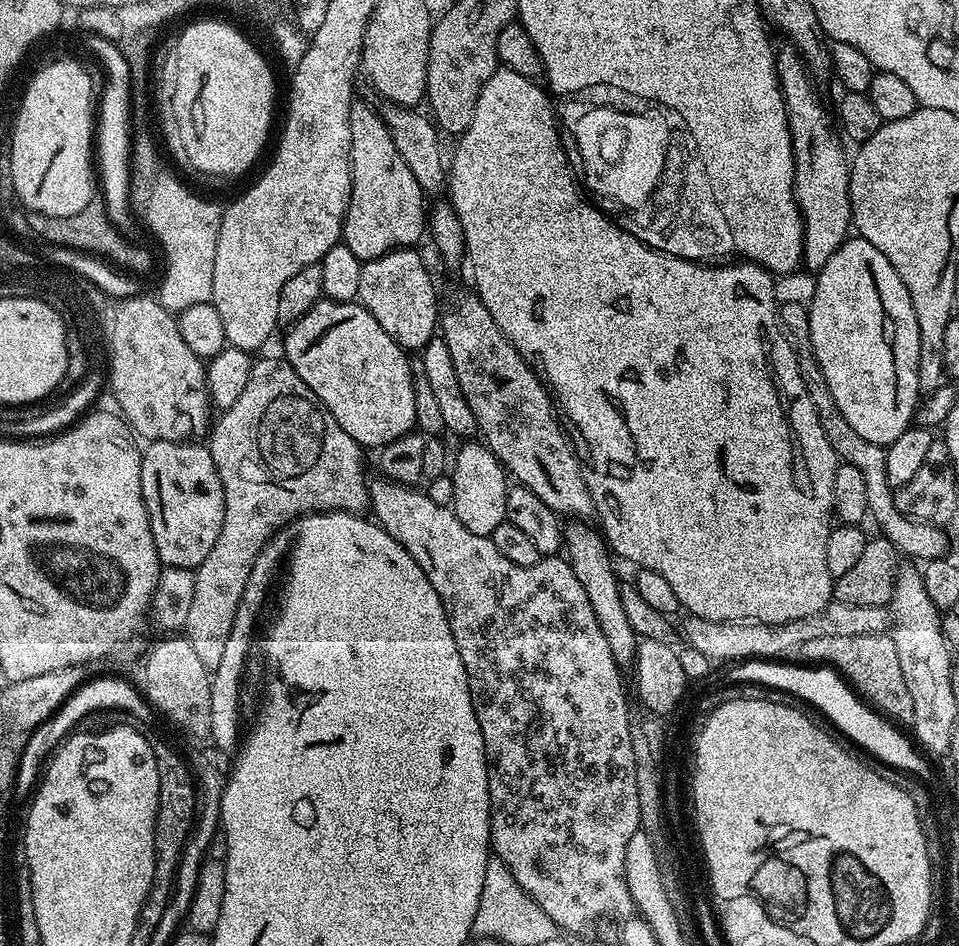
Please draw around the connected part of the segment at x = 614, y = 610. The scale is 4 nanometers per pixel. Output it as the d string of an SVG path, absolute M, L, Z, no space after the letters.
M572 522L564 528L563 551L569 566L574 570L578 582L582 582L582 590L586 590L586 598L590 598L590 606L594 606L594 614L598 618L598 626L602 626L602 634L606 634L606 643L610 646L610 654L620 666L631 665L636 658L638 637L634 626L630 626L630 618L626 618L626 610L622 606L620 586L621 577L616 577L612 569L613 553L610 551L603 535L595 527L587 528L587 523Z

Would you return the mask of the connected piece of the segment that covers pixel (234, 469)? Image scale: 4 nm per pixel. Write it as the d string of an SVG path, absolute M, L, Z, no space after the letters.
M277 358L277 360L257 359L252 365L250 380L246 382L246 387L242 389L238 402L234 402L232 408L223 409L221 416L224 417L221 420L219 417L215 421L214 427L210 432L210 441L212 440L210 451L214 458L214 466L218 470L218 478L222 478L222 486L224 487L224 521L222 522L222 530L218 534L218 542L214 542L210 554L206 554L206 558L200 563L199 568L195 569L194 594L191 599L190 608L187 611L186 622L182 629L183 635L190 642L190 646L194 646L194 651L198 653L202 666L206 666L210 670L216 669L218 662L222 662L222 650L226 646L230 630L235 627L234 618L239 613L246 586L252 580L252 568L262 556L272 536L280 531L285 524L292 523L298 516L312 513L319 514L329 510L359 513L361 511L360 507L363 504L365 507L370 500L370 484L367 479L364 481L363 454L365 455L365 453L362 451L361 445L357 444L354 438L350 438L344 433L342 426L338 426L338 422L330 414L327 406L317 398L314 390L310 390L310 386L306 386L306 382L302 382L302 378L298 378L298 374L291 368L287 360L283 358Z

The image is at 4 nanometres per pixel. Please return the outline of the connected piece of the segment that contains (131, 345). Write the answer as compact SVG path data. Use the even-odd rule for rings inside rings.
M132 296L129 300L122 301L112 316L112 392L120 403L119 411L130 425L131 431L137 437L145 436L145 441L148 442L188 442L193 438L204 438L209 435L214 424L214 405L208 395L205 361L197 357L186 344L177 317L159 299L153 297L151 300L148 296Z

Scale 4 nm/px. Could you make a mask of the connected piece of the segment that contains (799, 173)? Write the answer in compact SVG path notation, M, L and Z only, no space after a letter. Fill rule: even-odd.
M781 51L777 55L776 76L780 79L784 105L788 111L788 129L792 135L792 153L796 159L796 202L800 205L800 215L804 217L804 259L802 264L805 269L809 268L809 273L815 274L822 266L826 266L830 254L837 252L850 236L850 225L852 224L852 203L848 197L850 160L847 155L844 157L845 141L842 139L841 133L834 127L834 120L829 109L828 112L824 109L824 104L820 101L815 86L812 85L813 77L805 68L804 61L796 55L795 51L787 51L784 53Z

